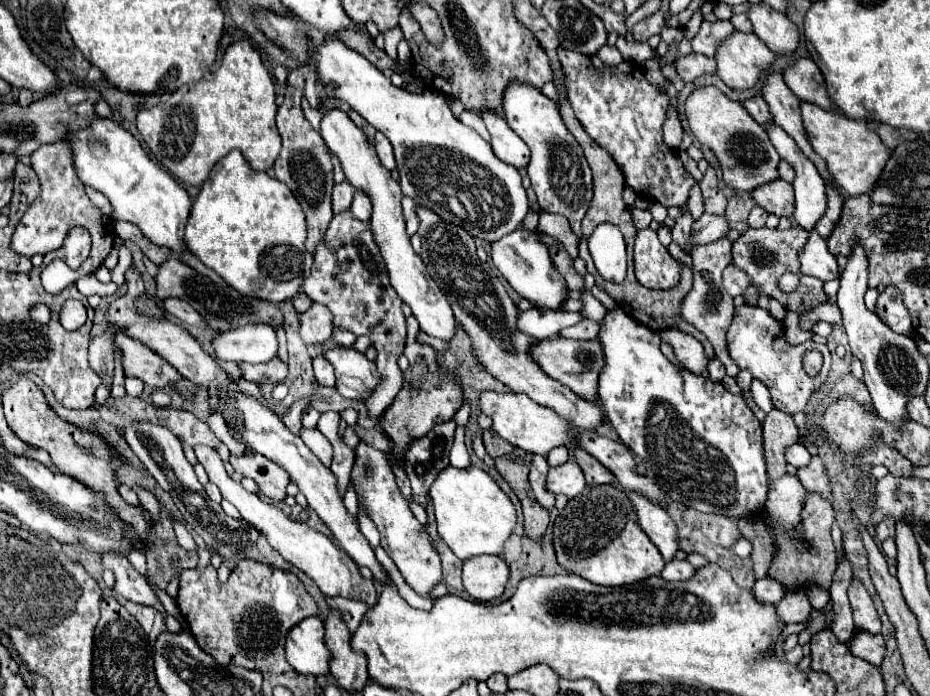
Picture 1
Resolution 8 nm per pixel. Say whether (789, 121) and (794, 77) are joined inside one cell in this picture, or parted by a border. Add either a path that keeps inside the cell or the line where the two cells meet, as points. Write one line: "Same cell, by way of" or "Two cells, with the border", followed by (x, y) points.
Two cells, with the border (782, 73), (785, 84), (789, 86), (791, 92), (793, 92), (793, 94), (795, 94), (795, 96), (799, 98), (800, 101)

